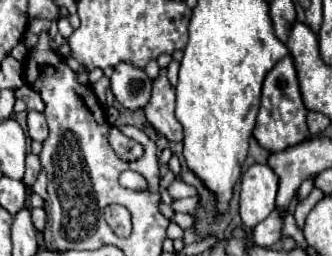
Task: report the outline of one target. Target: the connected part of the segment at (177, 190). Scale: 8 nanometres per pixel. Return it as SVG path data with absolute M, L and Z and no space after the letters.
M174 181L170 187L168 187L168 193L172 199L182 199L182 197L194 197L196 195L196 189L182 183L182 181Z

